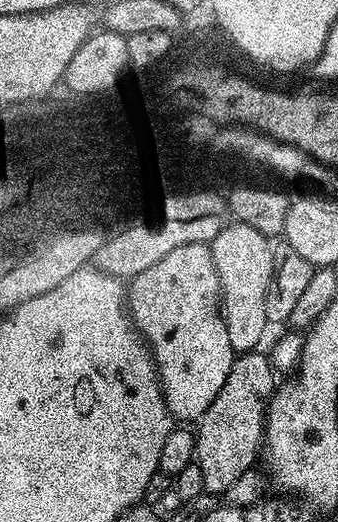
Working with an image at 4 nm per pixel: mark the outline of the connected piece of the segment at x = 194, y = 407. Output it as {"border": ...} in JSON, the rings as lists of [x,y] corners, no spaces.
{"border":[[[204,242],[184,244],[176,252],[168,252],[164,260],[156,260],[152,268],[137,274],[128,286],[128,313],[135,330],[142,335],[158,371],[158,383],[162,385],[162,398],[171,419],[190,424],[216,400],[228,372],[232,368],[236,352],[228,344],[228,328],[222,318],[222,289],[216,264],[212,260],[209,245]]]}

